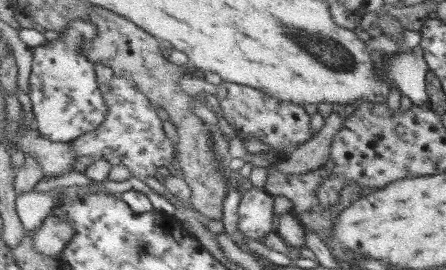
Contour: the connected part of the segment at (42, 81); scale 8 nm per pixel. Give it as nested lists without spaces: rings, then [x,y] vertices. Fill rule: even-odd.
[[[71,20],[68,28],[59,34],[56,40],[47,41],[47,44],[32,49],[29,97],[41,135],[47,136],[53,142],[69,143],[72,140],[79,139],[105,123],[105,117],[109,115],[108,101],[105,100],[105,96],[101,93],[99,84],[97,84],[96,65],[89,62],[83,54],[79,54],[82,45],[91,39],[97,38],[97,35],[99,35],[99,30],[97,30],[97,26],[93,22],[89,22],[89,20]]]

